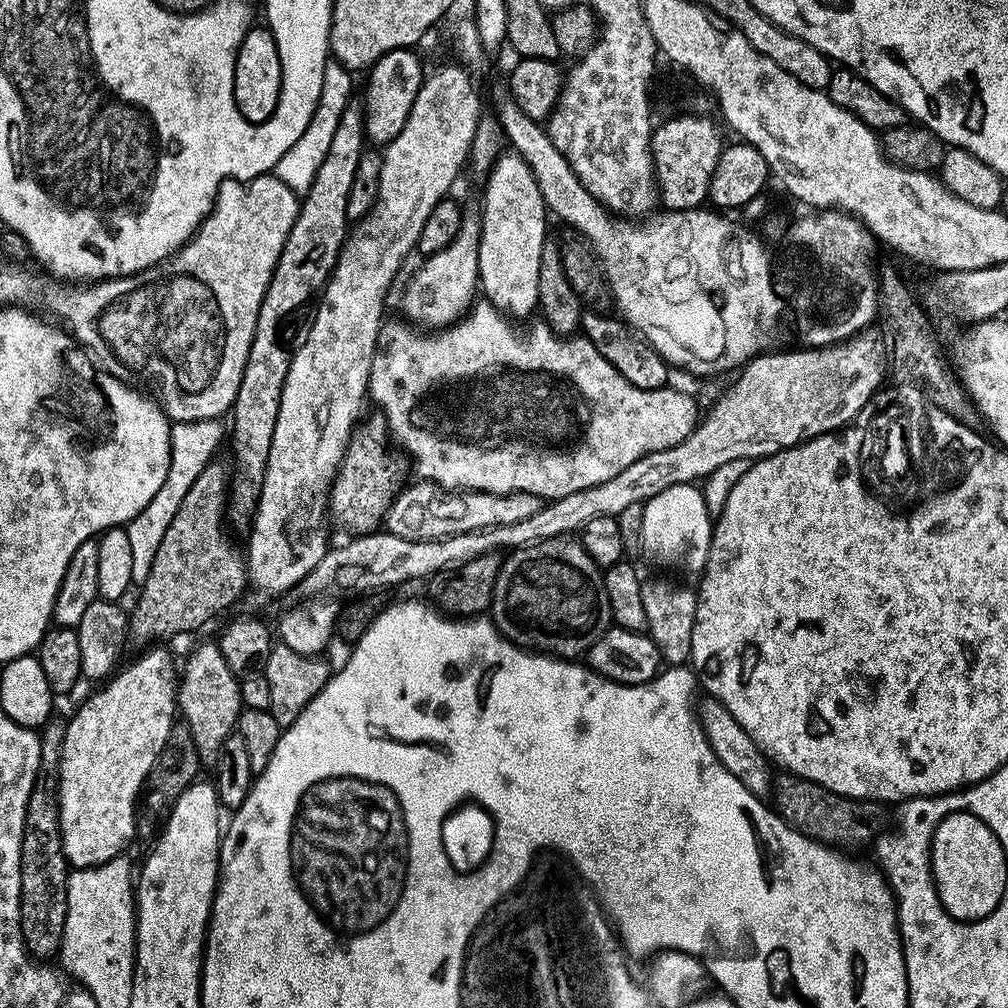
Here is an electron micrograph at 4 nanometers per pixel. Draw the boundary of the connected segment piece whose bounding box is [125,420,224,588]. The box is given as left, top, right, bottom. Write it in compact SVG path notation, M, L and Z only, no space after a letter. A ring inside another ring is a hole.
M203 420L200 423L175 423L171 434L171 465L168 468L166 482L155 495L153 502L129 523L125 529L133 551L133 583L142 588L153 572L158 550L169 533L170 526L178 516L186 496L200 478L202 472L215 461L213 460L224 438L224 422L220 420Z

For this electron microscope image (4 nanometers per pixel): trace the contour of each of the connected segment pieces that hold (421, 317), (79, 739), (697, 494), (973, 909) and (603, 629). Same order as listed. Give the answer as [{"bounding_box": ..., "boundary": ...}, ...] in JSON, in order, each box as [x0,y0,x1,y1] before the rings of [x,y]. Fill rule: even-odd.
[{"bounding_box":[404,215,483,330],"boundary":[[[469,215],[463,222],[455,247],[460,248],[460,256],[444,254],[427,257],[423,261],[420,273],[412,280],[408,288],[408,297],[404,308],[408,311],[407,319],[419,327],[442,330],[452,327],[469,311],[476,292],[480,288],[480,244],[483,223],[479,215]],[[432,327],[432,328],[431,328]]]},{"bounding_box":[58,646,178,869],"boundary":[[[156,646],[140,654],[140,657],[138,657],[129,668],[127,668],[127,666],[121,667],[119,671],[101,687],[105,688],[102,689],[101,692],[94,693],[93,696],[77,710],[76,717],[74,717],[73,720],[69,719],[67,721],[68,730],[66,732],[66,742],[62,746],[62,758],[60,759],[60,770],[58,773],[58,795],[60,797],[60,833],[62,834],[62,842],[64,843],[64,856],[68,859],[69,865],[71,865],[73,869],[97,868],[106,862],[116,860],[119,856],[125,855],[136,840],[136,799],[138,799],[139,796],[141,799],[142,793],[145,791],[148,782],[150,770],[154,770],[154,766],[158,762],[158,758],[162,754],[162,750],[170,738],[170,734],[174,727],[174,721],[178,716],[178,668],[172,665],[171,654],[163,652],[160,648],[163,647]]]},{"bounding_box":[643,484,714,573],"boundary":[[[696,484],[674,486],[644,505],[643,555],[664,568],[703,573],[712,545],[713,527],[714,518],[708,513],[703,491]]]},{"bounding_box":[932,816,1006,922],"boundary":[[[956,816],[950,828],[948,839],[954,843],[948,844],[945,848],[937,847],[932,854],[932,863],[935,865],[934,872],[937,877],[956,876],[952,880],[952,888],[948,884],[941,883],[940,901],[946,902],[946,909],[952,910],[957,907],[957,899],[964,900],[966,918],[975,922],[978,918],[986,916],[998,902],[1004,878],[1006,878],[1006,858],[1002,856],[998,846],[998,838],[993,832],[988,832],[986,826],[976,822],[968,816]],[[970,820],[970,826],[968,825]]]},{"bounding_box":[490,538,614,662],"boundary":[[[576,538],[547,540],[513,551],[500,571],[490,619],[519,648],[569,662],[580,658],[576,656],[587,657],[614,624],[604,572]]]}]

